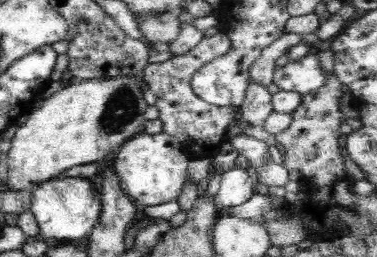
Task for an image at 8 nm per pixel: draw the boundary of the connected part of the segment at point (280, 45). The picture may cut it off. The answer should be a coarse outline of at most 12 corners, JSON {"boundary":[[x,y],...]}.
{"boundary":[[285,33],[253,61],[250,84],[267,88],[273,81],[275,61],[301,41]]}

